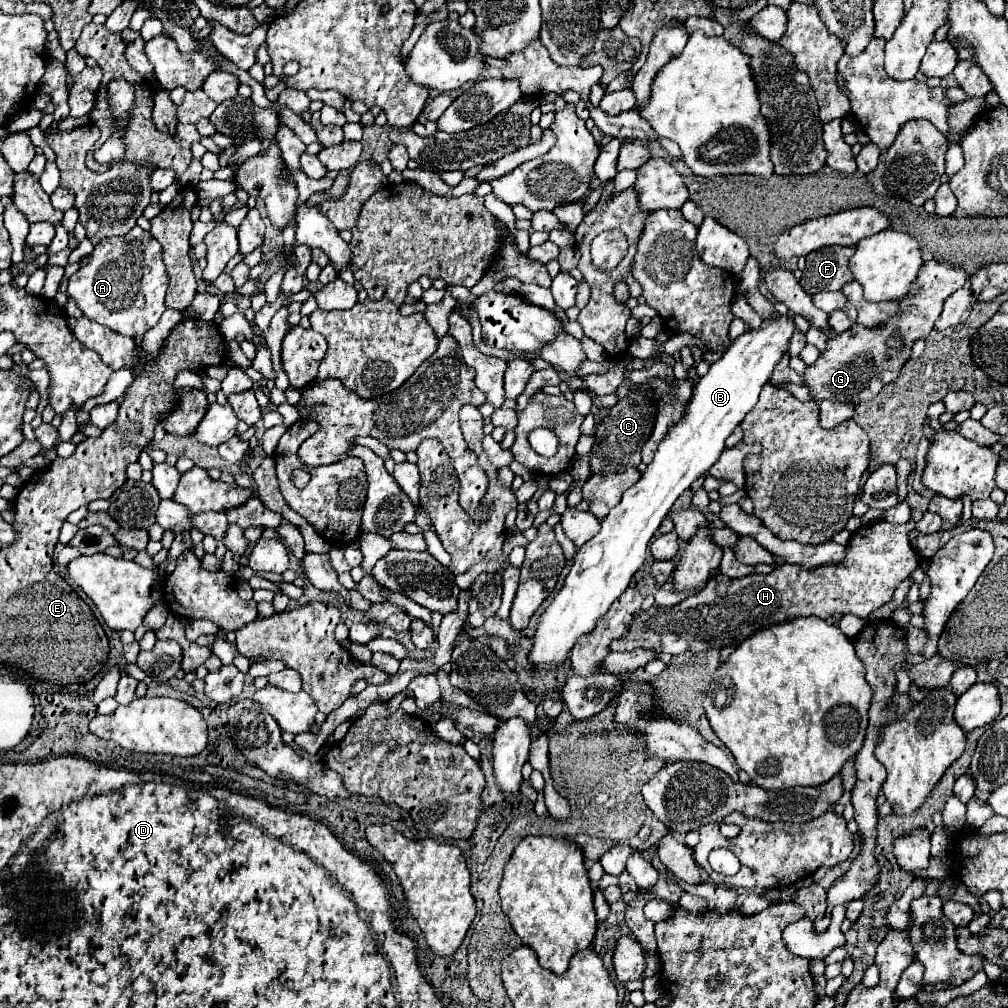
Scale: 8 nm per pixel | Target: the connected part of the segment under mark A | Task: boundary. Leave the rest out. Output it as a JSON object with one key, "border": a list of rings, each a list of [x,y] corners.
{"border":[[[134,227],[122,237],[102,239],[86,265],[82,265],[72,277],[72,297],[80,311],[100,323],[118,331],[120,335],[144,337],[152,329],[160,315],[166,311],[164,295],[168,289],[168,273],[162,261],[162,245],[150,231]]]}

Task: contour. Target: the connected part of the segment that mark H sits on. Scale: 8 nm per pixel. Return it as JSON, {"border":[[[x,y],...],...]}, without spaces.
{"border":[[[872,521],[852,533],[846,545],[846,557],[840,563],[818,565],[806,569],[802,565],[782,565],[768,575],[746,575],[730,579],[718,575],[706,587],[674,607],[650,607],[634,617],[628,631],[610,643],[612,651],[650,649],[656,653],[680,655],[686,649],[694,653],[706,649],[722,649],[726,645],[740,645],[746,637],[762,627],[776,625],[798,615],[816,615],[830,619],[834,613],[854,613],[866,619],[874,609],[888,603],[900,581],[910,577],[912,569],[920,565],[914,553],[908,531],[916,525],[892,525],[888,521]]]}

